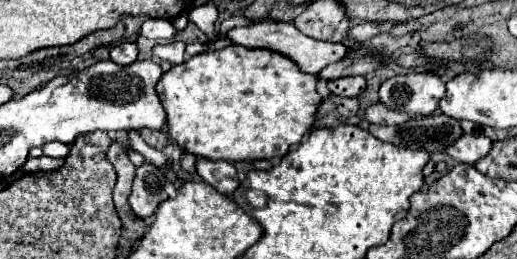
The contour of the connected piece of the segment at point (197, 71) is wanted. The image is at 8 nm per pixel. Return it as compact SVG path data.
M229 45L221 51L205 51L181 65L173 65L157 83L157 95L167 113L169 135L177 139L187 153L207 159L245 161L283 157L291 147L299 145L313 127L323 97L317 93L317 75L307 75L283 53L269 49L247 49Z

